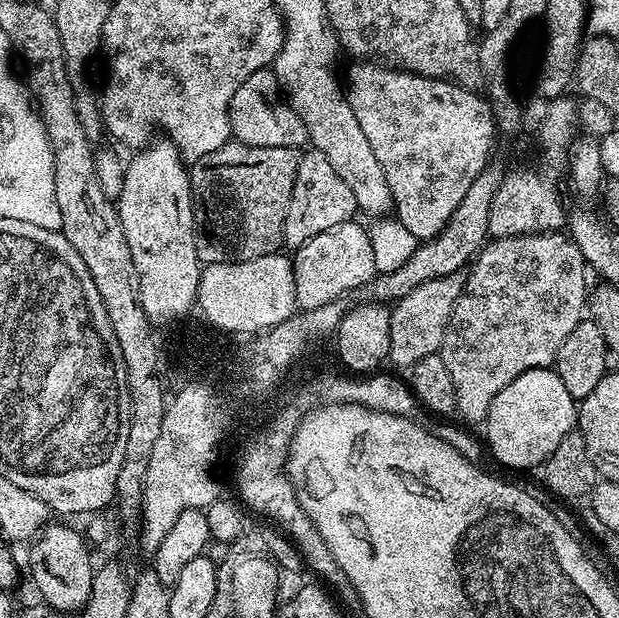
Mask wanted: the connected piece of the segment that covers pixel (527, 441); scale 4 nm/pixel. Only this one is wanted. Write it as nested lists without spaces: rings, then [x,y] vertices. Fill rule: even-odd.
[[[531,369],[515,377],[515,381],[491,401],[489,415],[483,424],[484,442],[487,447],[489,442],[494,457],[503,466],[536,469],[553,452],[555,445],[575,430],[578,410],[578,404],[571,393],[567,393],[563,381],[559,381],[556,370]]]

